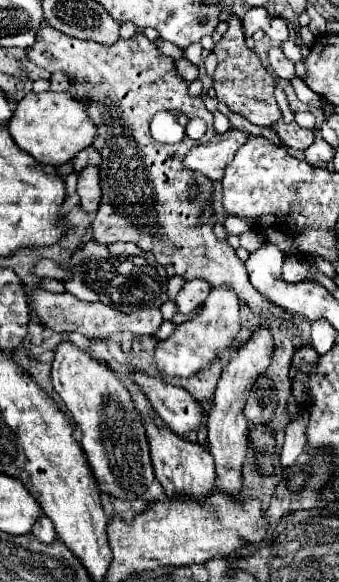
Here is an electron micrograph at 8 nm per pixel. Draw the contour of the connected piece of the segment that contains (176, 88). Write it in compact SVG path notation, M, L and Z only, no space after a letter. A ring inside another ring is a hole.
M43 22L43 32L39 32L39 44L35 44L35 48L29 48L27 56L33 64L37 64L49 72L57 72L57 70L65 72L71 78L69 92L75 98L79 98L81 102L85 102L87 114L93 120L93 124L97 126L97 138L95 138L93 146L103 156L103 164L101 164L103 198L101 198L101 206L97 210L97 216L91 224L93 240L97 244L135 242L139 248L153 252L155 258L159 260L159 264L173 266L175 274L179 274L187 280L205 278L211 286L231 284L231 288L235 288L235 292L239 292L239 298L249 302L249 308L253 310L253 314L257 314L261 318L279 316L281 320L289 320L291 318L289 312L271 304L265 296L261 296L259 292L255 292L255 288L251 288L251 282L247 280L245 264L235 256L235 250L229 246L227 240L219 240L213 234L213 226L217 222L215 212L211 214L209 222L201 222L201 214L205 212L205 204L213 204L213 182L199 172L187 170L182 161L193 146L205 144L215 134L213 114L205 110L201 98L189 96L189 90L187 90L189 84L177 74L175 60L161 54L157 44L147 40L145 34L137 34L131 40L119 38L113 46L103 46L103 44L95 44L91 40L87 42L87 40L65 36L63 32L55 32L53 28L47 28L45 22ZM161 110L181 110L181 114L187 118L193 118L193 116L203 118L207 122L205 136L201 140L183 138L179 144L161 144L161 142L153 140L153 136L149 132L149 124L151 124L151 118ZM191 184L193 186L197 184L197 188L199 188L199 196L195 202L187 202L189 200L187 194L189 194Z

